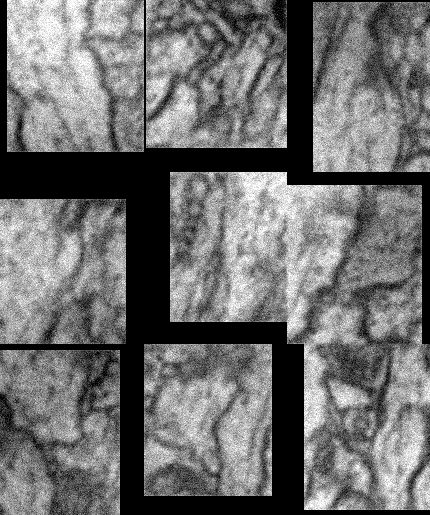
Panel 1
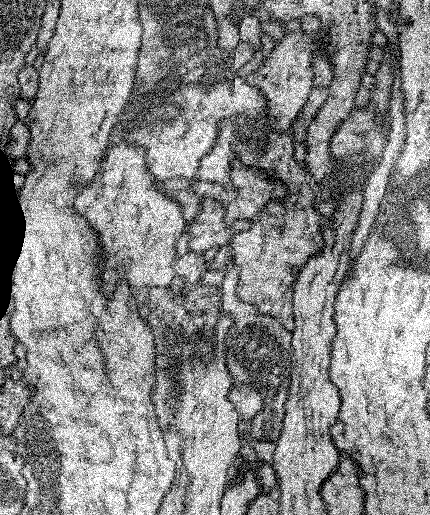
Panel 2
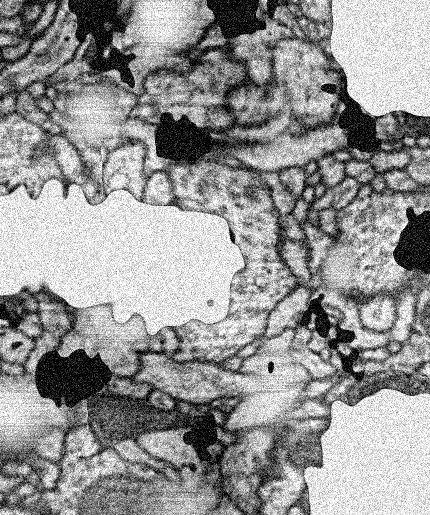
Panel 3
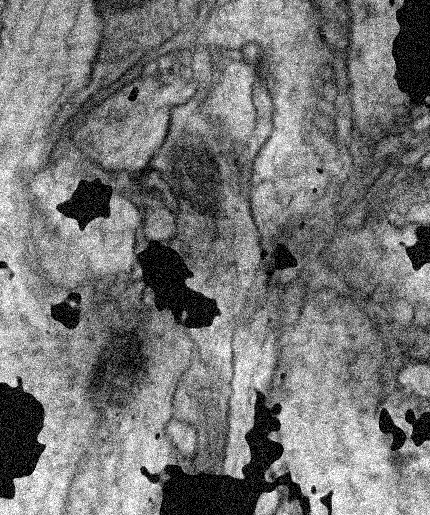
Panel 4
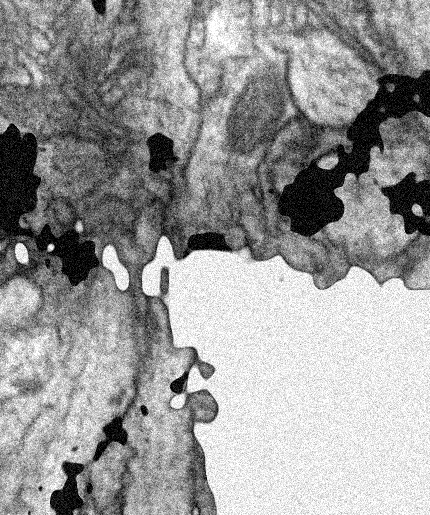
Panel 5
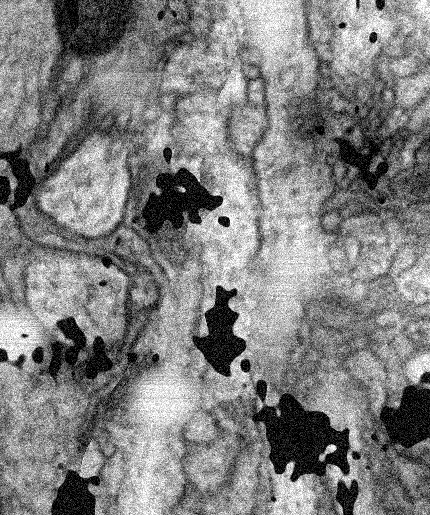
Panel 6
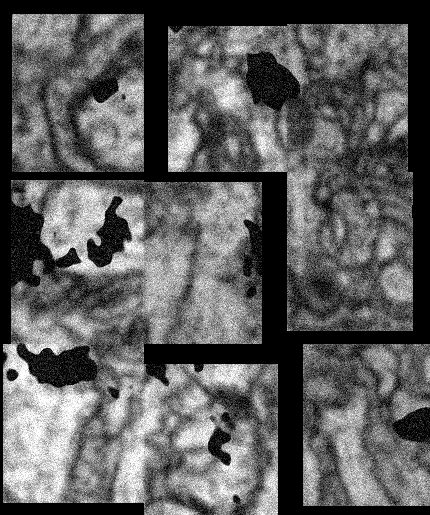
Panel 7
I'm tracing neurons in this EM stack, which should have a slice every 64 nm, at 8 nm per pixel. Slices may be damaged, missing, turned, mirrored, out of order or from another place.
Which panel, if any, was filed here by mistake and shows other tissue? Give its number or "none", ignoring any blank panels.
3

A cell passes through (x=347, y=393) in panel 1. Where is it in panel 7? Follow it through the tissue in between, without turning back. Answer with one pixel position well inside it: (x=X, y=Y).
(x=191, y=398)

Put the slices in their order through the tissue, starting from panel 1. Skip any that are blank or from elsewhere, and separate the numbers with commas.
1, 2, 4, 5, 6, 7

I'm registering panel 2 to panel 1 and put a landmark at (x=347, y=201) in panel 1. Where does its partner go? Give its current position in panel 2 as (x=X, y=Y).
(x=127, y=39)

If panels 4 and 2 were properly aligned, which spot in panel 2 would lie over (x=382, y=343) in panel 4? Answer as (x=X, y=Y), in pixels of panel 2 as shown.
(x=427, y=310)

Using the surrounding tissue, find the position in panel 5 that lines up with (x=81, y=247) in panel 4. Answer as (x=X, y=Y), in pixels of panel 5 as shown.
(x=380, y=210)

